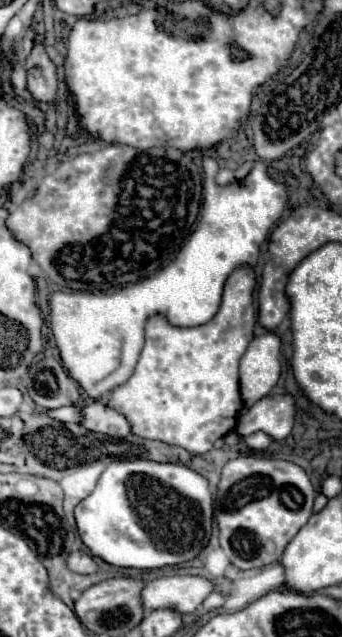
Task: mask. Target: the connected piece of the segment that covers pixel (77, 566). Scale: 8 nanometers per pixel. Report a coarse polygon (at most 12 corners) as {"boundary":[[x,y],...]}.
{"boundary":[[71,552],[67,566],[77,574],[99,570],[95,558],[85,552]]}

